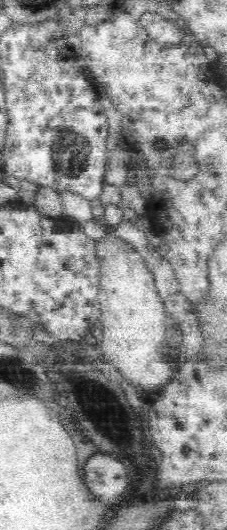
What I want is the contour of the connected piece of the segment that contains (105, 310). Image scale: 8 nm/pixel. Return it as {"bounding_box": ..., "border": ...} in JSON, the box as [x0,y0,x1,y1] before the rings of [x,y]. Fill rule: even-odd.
{"bounding_box":[93,233,176,391],"border":[[[109,233],[107,237],[97,242],[97,256],[100,259],[101,277],[100,291],[97,305],[100,317],[96,329],[103,329],[103,333],[95,333],[95,337],[103,337],[96,341],[93,349],[103,349],[105,361],[109,361],[118,371],[118,377],[124,381],[131,381],[136,385],[147,385],[143,391],[158,391],[164,387],[161,383],[169,383],[176,371],[157,369],[155,365],[161,363],[161,347],[167,335],[170,315],[165,302],[161,303],[153,277],[147,271],[141,255],[127,242]]]}

